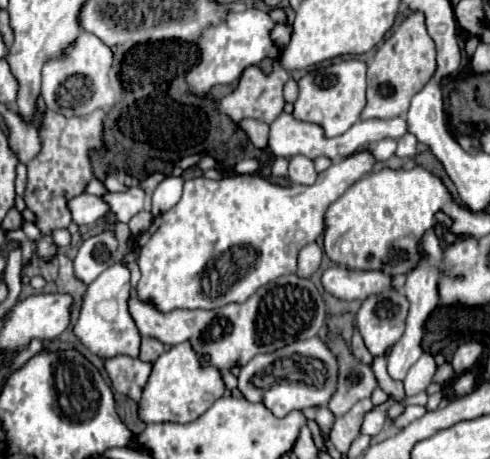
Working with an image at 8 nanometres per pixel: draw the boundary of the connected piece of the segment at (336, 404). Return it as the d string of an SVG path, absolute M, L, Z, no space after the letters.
M321 332L321 336L325 338L329 348L339 358L339 384L337 384L337 392L335 392L335 396L327 404L329 410L339 418L345 412L349 412L357 400L371 398L373 390L379 384L377 384L377 378L375 378L373 370L367 368L365 364L359 364L357 358L353 356L353 352L345 346L345 342L341 338L337 338L335 334L325 336L325 332Z

